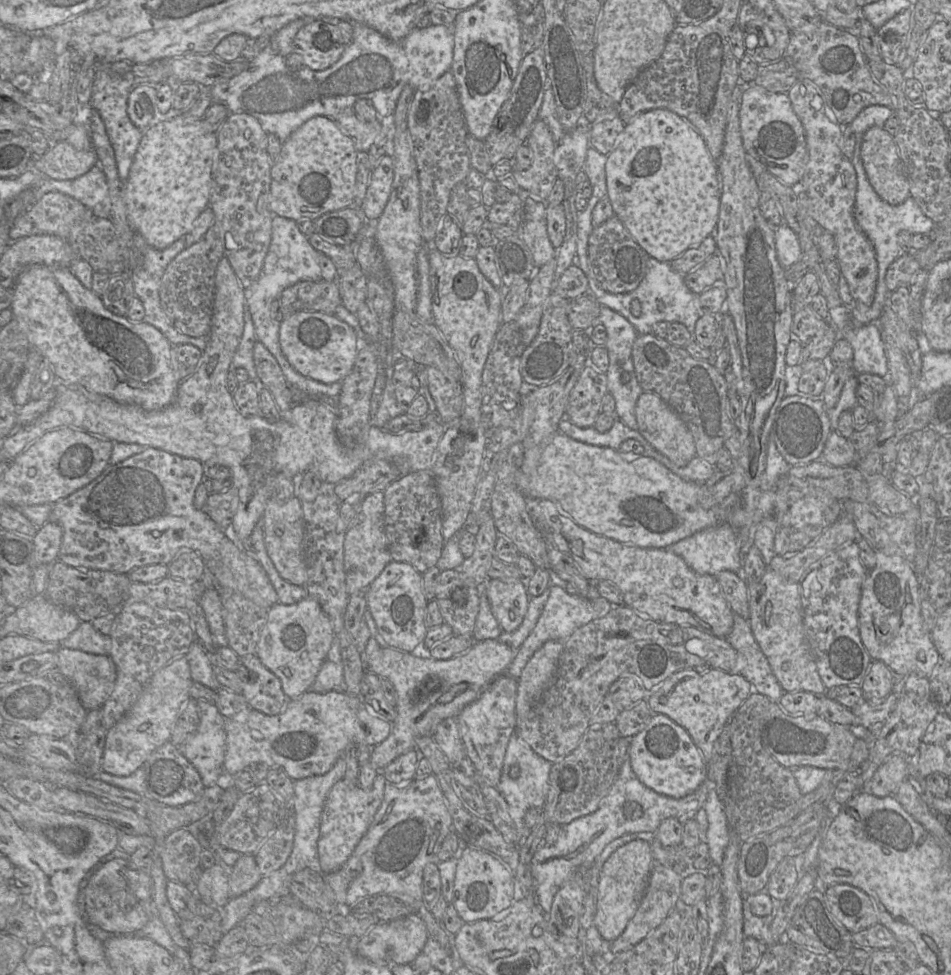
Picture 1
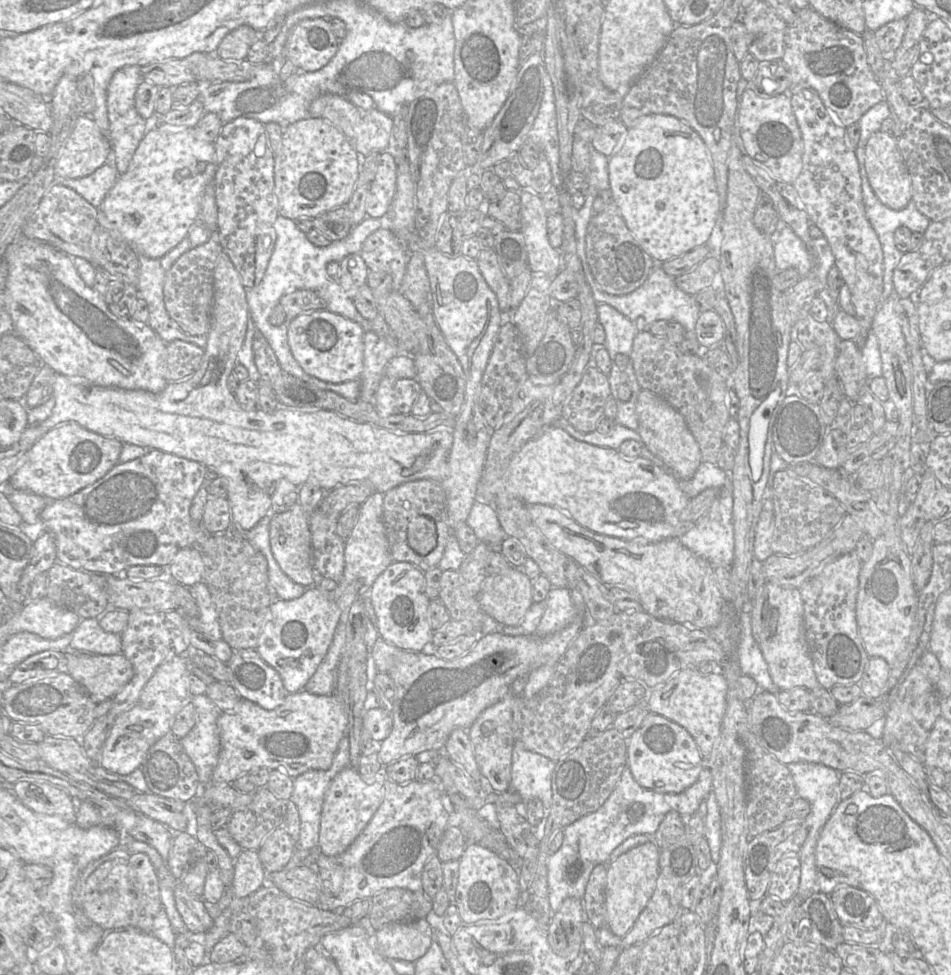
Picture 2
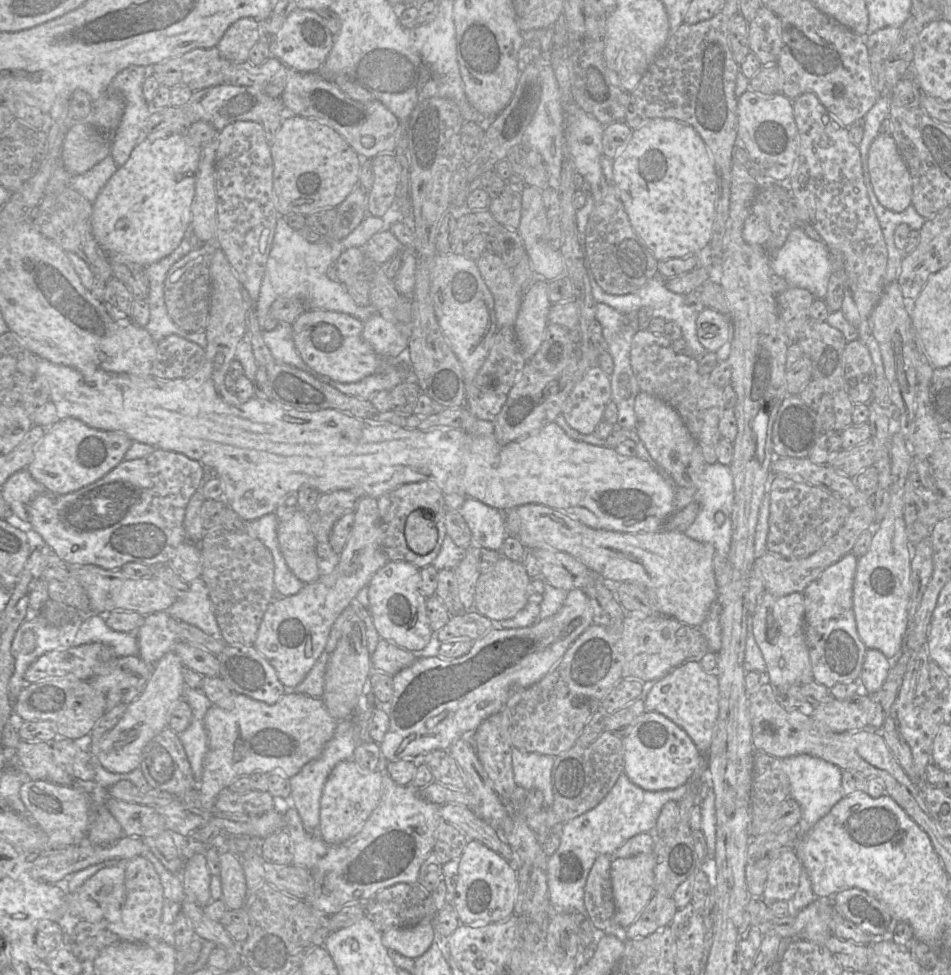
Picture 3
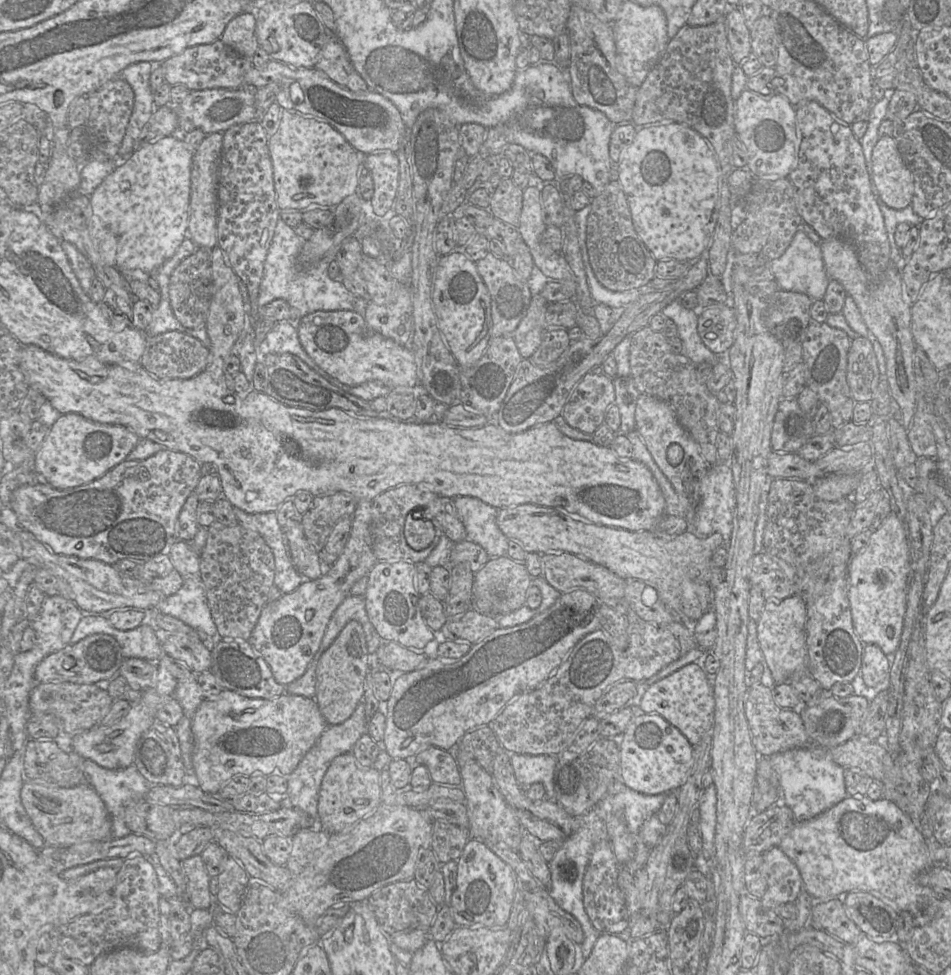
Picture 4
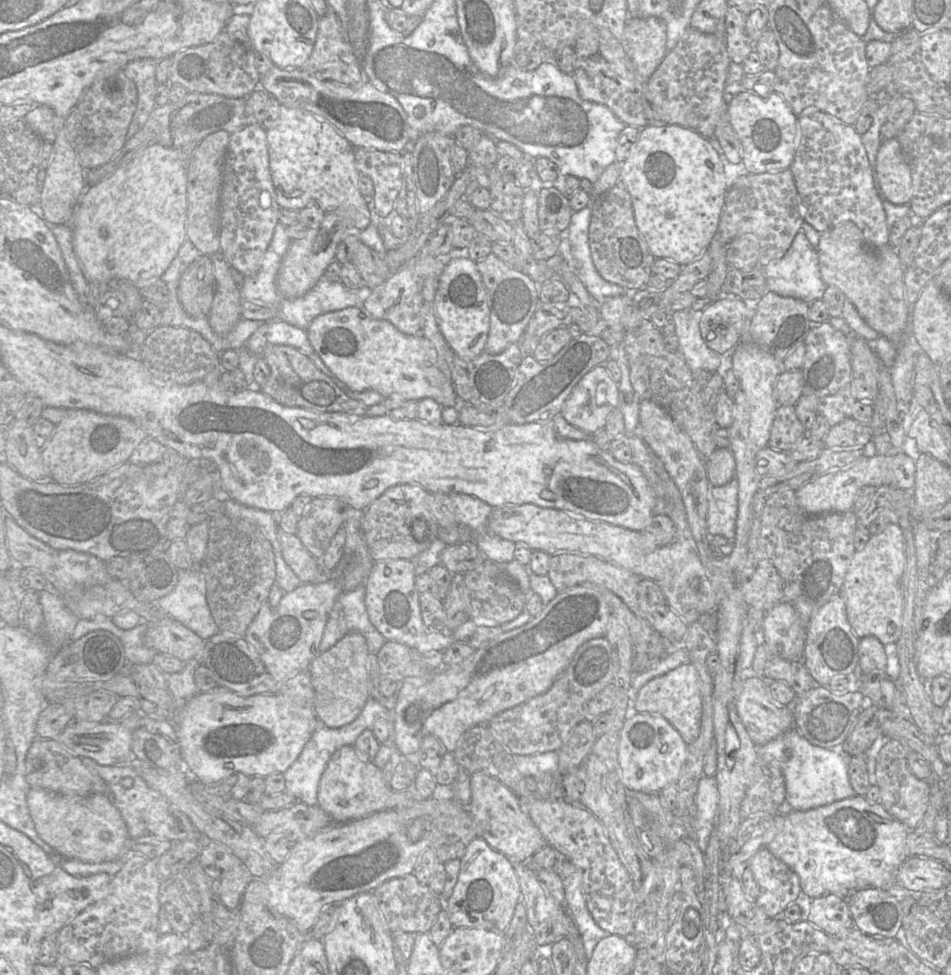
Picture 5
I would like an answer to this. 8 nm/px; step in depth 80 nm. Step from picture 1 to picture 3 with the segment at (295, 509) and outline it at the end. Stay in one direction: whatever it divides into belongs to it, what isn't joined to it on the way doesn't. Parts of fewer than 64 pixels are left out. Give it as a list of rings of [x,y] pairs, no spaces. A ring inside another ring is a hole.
[[[297,509],[288,520],[279,521],[277,526],[277,538],[283,557],[293,574],[305,584],[316,582],[321,577],[317,565],[317,541],[310,529],[308,515]]]

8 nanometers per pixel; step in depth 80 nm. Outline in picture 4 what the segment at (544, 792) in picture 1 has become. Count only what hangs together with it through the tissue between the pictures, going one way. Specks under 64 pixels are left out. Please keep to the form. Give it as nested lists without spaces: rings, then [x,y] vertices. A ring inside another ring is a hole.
[[[510,753],[515,777],[523,787],[533,783],[542,783],[545,787],[545,799],[555,800],[553,784],[557,757],[550,754],[527,755]]]

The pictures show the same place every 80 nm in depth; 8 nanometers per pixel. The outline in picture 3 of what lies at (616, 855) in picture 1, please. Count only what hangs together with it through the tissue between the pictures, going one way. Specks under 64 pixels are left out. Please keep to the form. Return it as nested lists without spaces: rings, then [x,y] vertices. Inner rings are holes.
[[[653,853],[613,859],[610,867],[615,922],[627,928],[655,893]]]

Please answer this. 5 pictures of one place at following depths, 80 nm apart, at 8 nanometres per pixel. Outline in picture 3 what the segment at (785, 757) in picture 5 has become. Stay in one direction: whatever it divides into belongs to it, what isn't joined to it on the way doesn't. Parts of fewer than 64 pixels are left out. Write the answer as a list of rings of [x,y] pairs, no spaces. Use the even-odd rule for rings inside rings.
[[[809,754],[783,758],[781,766],[790,782],[790,797],[796,800],[801,808],[799,834],[800,836],[806,835],[844,797],[841,786],[843,770],[828,761]]]

